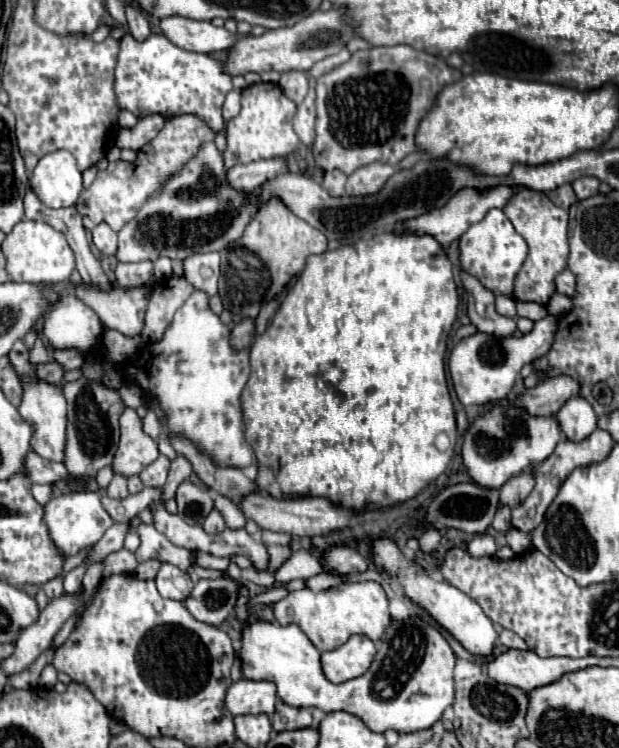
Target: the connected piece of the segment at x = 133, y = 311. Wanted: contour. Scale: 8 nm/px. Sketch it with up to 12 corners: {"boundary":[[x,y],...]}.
{"boundary":[[147,287],[73,291],[105,327],[137,337],[145,325]]}

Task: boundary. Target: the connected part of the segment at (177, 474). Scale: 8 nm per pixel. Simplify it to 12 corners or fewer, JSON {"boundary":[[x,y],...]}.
{"boundary":[[177,455],[171,463],[161,501],[173,497],[179,483],[191,473],[185,455]]}

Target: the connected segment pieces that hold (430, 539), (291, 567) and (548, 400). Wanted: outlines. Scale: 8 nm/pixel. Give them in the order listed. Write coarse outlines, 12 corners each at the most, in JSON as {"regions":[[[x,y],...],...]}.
{"regions":[[[425,531],[419,537],[421,553],[433,553],[441,535]],[[299,549],[273,573],[277,583],[309,579],[317,559]],[[567,375],[547,377],[525,391],[531,415],[553,415],[581,385]]]}

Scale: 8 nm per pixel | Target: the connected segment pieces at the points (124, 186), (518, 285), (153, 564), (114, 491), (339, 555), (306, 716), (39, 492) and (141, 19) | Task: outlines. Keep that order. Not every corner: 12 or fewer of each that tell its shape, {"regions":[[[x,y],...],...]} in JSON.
{"regions":[[[169,119],[137,153],[99,171],[77,211],[119,231],[215,133]],[[521,189],[505,207],[529,255],[513,299],[547,305],[567,267],[567,211]],[[159,559],[139,563],[133,575],[137,579],[149,579],[157,575]],[[115,475],[107,487],[107,495],[121,499],[127,497],[127,479]],[[331,547],[325,561],[341,575],[363,573],[367,559],[349,547]],[[277,701],[273,717],[275,731],[295,731],[313,725],[307,709]],[[33,485],[33,495],[41,505],[53,497],[51,485]],[[125,3],[127,27],[137,41],[151,33],[143,9]]]}

